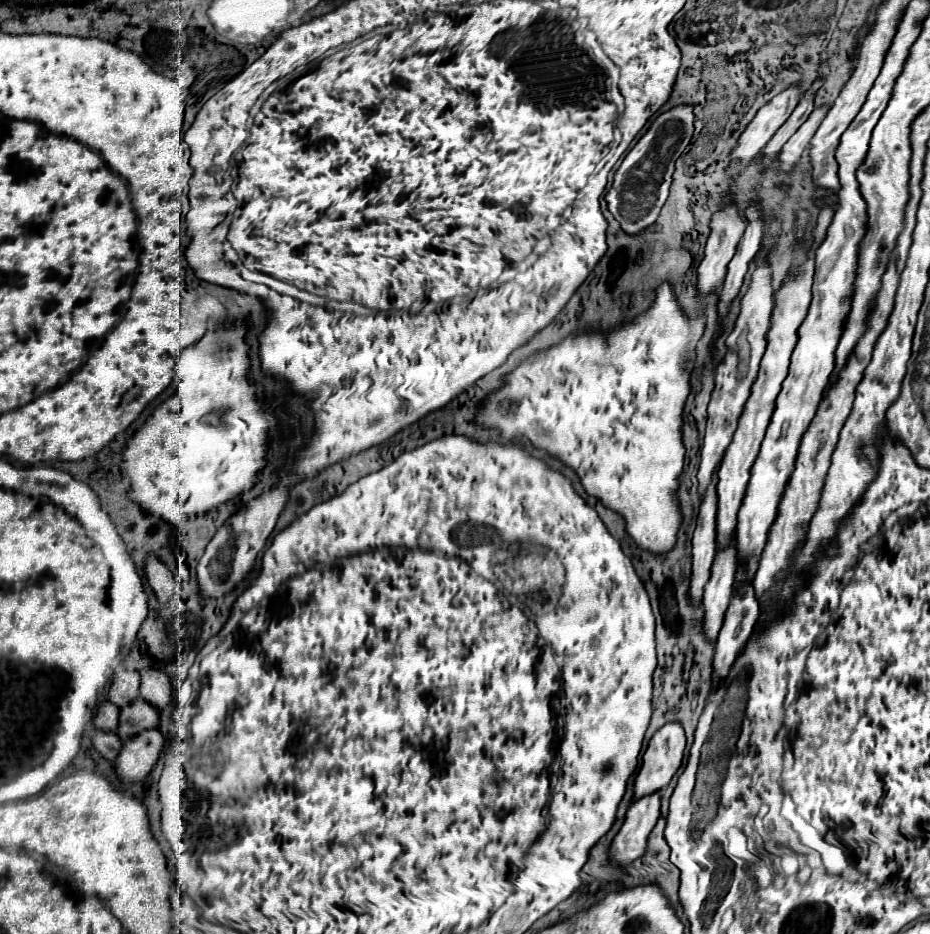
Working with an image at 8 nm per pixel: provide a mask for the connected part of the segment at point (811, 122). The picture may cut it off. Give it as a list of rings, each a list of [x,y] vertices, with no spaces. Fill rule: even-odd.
[[[821,107],[821,109],[815,109],[809,119],[797,129],[797,133],[785,143],[785,147],[781,149],[779,153],[779,171],[791,171],[795,161],[799,159],[799,155],[809,147],[809,141],[813,137],[813,133],[817,131],[819,123],[823,121],[825,113],[827,113],[829,107]]]

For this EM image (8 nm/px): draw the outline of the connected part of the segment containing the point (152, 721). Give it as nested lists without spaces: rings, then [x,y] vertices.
[[[137,697],[133,703],[129,703],[129,707],[121,709],[121,717],[119,717],[119,737],[127,739],[129,735],[135,735],[143,729],[151,729],[159,725],[159,709],[153,707],[149,701]]]

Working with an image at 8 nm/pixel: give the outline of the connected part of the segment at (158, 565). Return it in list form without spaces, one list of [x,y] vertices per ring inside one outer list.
[[[149,555],[145,559],[145,573],[147,573],[149,585],[153,587],[159,601],[169,601],[177,589],[177,583],[175,583],[171,569],[159,557]]]

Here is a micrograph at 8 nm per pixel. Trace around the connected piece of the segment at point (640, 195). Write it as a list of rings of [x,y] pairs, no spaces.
[[[687,105],[675,107],[659,115],[651,129],[637,141],[637,145],[623,159],[605,199],[609,203],[609,211],[615,215],[615,219],[627,233],[639,233],[641,229],[657,221],[659,211],[669,195],[675,161],[691,143],[691,135],[693,135],[691,107]]]

